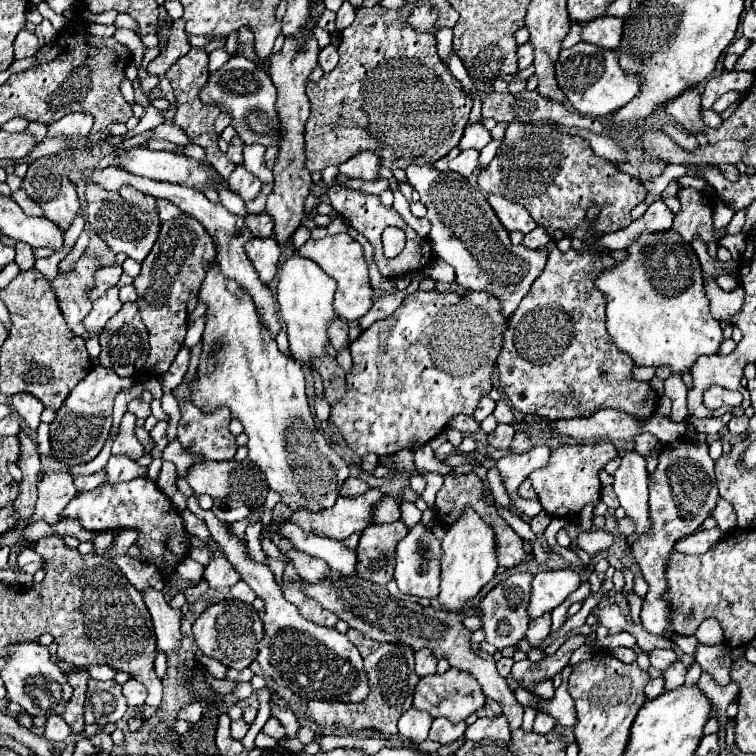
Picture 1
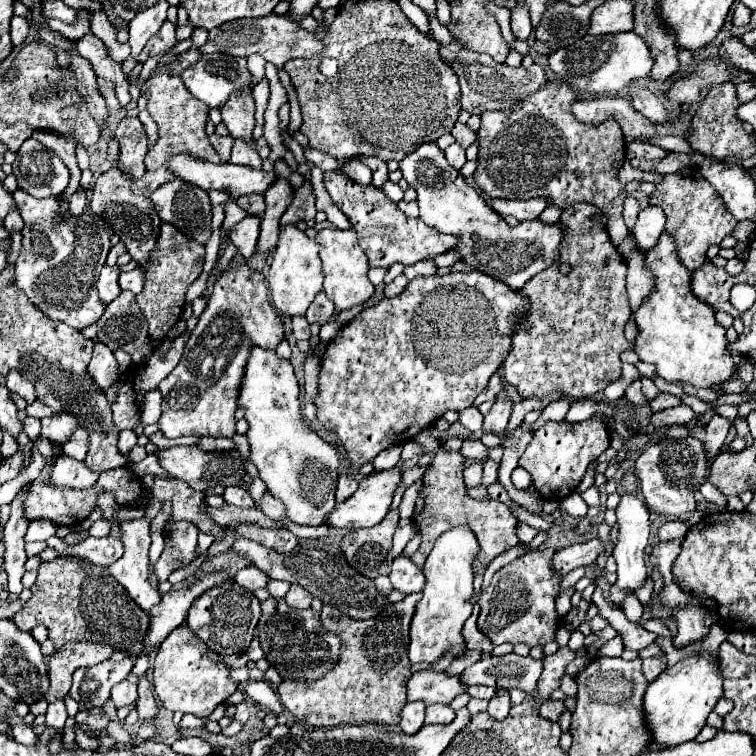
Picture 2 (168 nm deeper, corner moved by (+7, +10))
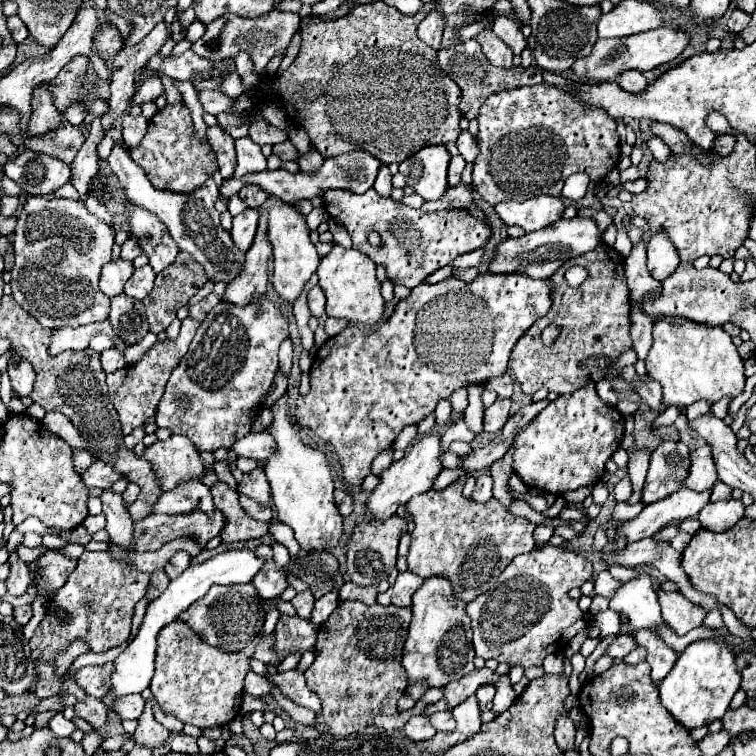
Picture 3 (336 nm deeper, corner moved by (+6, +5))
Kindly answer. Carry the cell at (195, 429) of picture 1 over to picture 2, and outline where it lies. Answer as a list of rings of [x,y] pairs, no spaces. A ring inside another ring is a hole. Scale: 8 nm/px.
[[[248,265],[226,269],[214,283],[208,307],[194,327],[180,363],[160,383],[162,415],[160,431],[166,437],[182,435],[210,435],[234,437],[236,433],[236,397],[240,395],[240,381],[244,379],[244,365],[252,345],[262,349],[276,349],[284,339],[282,315],[270,303],[264,275],[252,271]]]

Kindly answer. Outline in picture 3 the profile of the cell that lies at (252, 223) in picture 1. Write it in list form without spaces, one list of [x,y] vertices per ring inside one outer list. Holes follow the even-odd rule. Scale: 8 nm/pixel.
[[[243,186],[241,192],[239,192],[239,198],[241,198],[249,208],[259,210],[269,196],[267,196],[259,186]]]

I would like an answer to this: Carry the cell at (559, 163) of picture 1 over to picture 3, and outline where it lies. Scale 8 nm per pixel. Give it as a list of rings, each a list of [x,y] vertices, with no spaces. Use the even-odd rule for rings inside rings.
[[[541,82],[489,96],[477,122],[479,156],[473,162],[473,186],[491,206],[509,200],[523,202],[541,194],[559,196],[567,176],[587,172],[591,178],[587,196],[577,202],[565,200],[565,206],[603,210],[595,188],[621,158],[617,122],[603,108],[587,106],[573,94]]]

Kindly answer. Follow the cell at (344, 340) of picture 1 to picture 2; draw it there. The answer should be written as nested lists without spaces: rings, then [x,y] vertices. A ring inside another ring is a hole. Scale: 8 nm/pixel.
[[[318,293],[312,301],[312,305],[308,307],[308,313],[306,313],[306,319],[308,323],[314,323],[318,321],[320,325],[328,323],[332,317],[334,317],[336,309],[334,309],[334,303],[324,295],[324,293]]]

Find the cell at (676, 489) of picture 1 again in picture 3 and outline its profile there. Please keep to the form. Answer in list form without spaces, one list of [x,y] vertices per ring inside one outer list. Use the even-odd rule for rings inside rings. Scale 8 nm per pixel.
[[[667,440],[651,452],[649,472],[643,486],[643,504],[653,504],[683,488],[691,468],[691,450],[683,442]]]

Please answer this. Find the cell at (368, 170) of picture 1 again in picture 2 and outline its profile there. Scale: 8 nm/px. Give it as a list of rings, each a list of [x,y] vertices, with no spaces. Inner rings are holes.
[[[360,157],[360,159],[362,159],[362,163],[366,163],[366,165],[372,169],[372,173],[374,173],[372,185],[378,187],[378,189],[382,189],[382,185],[388,181],[388,167],[386,167],[386,163],[380,161],[380,159],[376,159],[376,157]]]

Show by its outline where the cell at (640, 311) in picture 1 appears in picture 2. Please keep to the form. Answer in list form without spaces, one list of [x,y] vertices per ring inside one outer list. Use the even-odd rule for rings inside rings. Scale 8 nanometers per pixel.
[[[662,233],[658,245],[644,253],[648,269],[656,277],[654,293],[634,313],[640,329],[636,337],[636,355],[644,363],[656,365],[658,377],[670,383],[690,383],[696,389],[708,389],[732,379],[736,365],[728,353],[726,329],[716,321],[714,311],[696,299],[690,291],[690,271],[680,263],[676,245],[668,233]]]

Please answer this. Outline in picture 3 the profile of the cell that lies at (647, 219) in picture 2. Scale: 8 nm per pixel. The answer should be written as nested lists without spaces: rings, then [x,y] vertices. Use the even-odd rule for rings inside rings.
[[[657,230],[657,234],[651,234],[647,244],[647,268],[653,278],[665,280],[675,272],[679,266],[679,254],[675,246],[671,246],[669,236],[663,230]]]

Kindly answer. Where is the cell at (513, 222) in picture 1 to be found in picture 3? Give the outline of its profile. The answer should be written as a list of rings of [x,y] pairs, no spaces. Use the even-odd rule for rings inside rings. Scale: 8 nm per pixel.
[[[537,196],[527,202],[501,202],[495,206],[495,212],[507,226],[515,224],[525,232],[533,232],[559,220],[563,208],[561,196]]]

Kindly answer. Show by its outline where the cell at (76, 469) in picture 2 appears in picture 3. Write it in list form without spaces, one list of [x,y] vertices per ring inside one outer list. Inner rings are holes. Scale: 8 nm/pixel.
[[[95,460],[87,470],[81,472],[81,480],[85,482],[87,488],[91,486],[99,486],[103,490],[111,488],[111,484],[119,478],[121,474],[117,474],[109,464],[105,464],[103,460]]]

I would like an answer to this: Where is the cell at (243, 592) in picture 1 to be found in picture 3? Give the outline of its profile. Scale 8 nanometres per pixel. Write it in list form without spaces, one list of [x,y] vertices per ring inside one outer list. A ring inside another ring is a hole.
[[[257,546],[255,554],[265,560],[263,566],[261,566],[261,570],[251,580],[251,584],[255,586],[259,598],[269,600],[269,598],[281,596],[281,592],[287,588],[287,578],[285,578],[285,572],[279,570],[275,566],[275,562],[273,562],[271,546]]]

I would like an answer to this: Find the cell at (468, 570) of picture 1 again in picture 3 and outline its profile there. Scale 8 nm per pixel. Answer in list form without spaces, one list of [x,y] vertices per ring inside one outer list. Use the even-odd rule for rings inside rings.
[[[445,576],[427,578],[421,588],[413,594],[413,620],[409,624],[409,634],[403,648],[403,668],[407,670],[409,682],[427,680],[429,686],[447,686],[453,678],[461,678],[473,670],[473,642],[471,642],[471,624],[465,612],[465,602],[455,596],[451,580]]]

